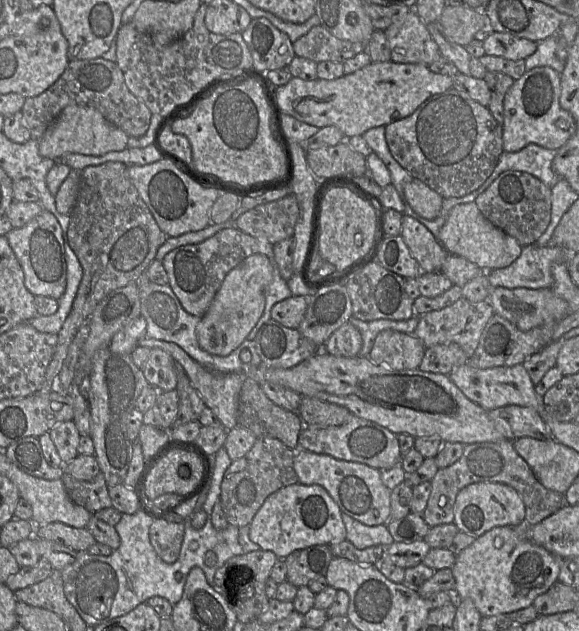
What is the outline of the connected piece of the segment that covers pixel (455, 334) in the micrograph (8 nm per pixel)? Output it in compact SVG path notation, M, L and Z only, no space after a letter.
M461 297L448 307L420 316L414 335L421 340L426 348L440 344L455 343L470 358L475 353L481 334L493 315L494 310L488 300L473 303Z

